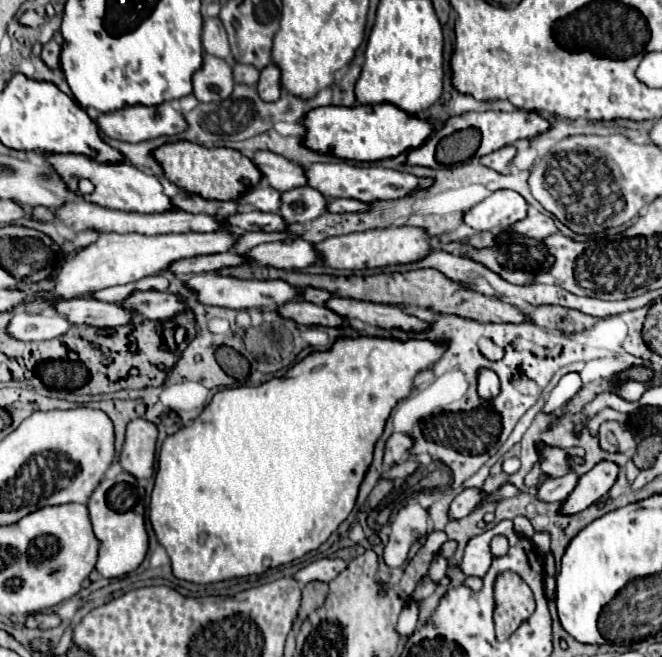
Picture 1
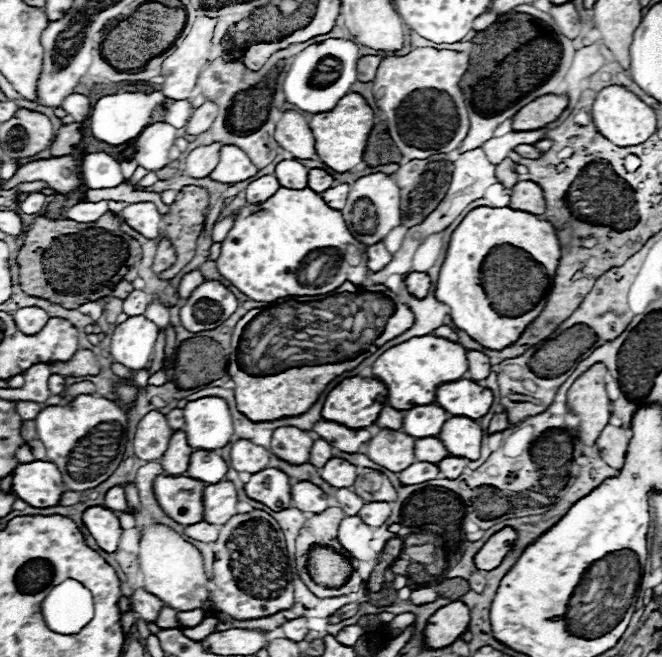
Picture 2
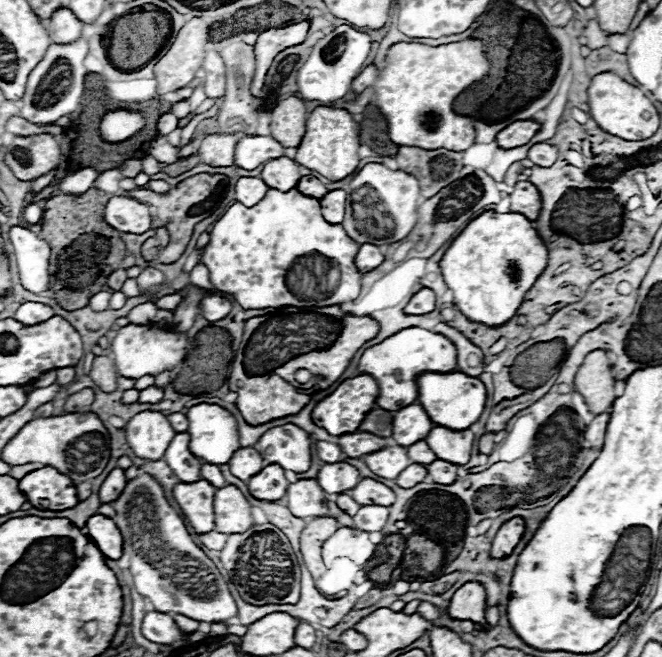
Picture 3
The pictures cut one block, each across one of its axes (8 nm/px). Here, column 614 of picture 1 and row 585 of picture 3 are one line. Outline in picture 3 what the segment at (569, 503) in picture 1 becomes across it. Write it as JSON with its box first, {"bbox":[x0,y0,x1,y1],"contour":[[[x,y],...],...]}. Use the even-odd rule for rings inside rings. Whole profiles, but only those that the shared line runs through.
{"bbox":[446,582,486,622],"contour":[[[466,582],[462,588],[456,590],[452,596],[446,614],[454,620],[472,620],[484,622],[484,608],[486,608],[486,592],[476,582]]]}

